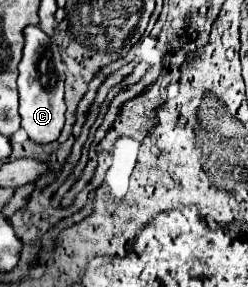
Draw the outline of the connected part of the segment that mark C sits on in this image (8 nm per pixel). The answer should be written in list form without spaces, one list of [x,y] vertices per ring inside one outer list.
[[[27,25],[17,85],[19,85],[21,127],[29,133],[29,139],[37,143],[49,143],[59,137],[65,123],[63,81],[65,81],[65,65],[61,61],[59,47],[53,43],[53,39],[47,33],[41,31],[39,25]]]

